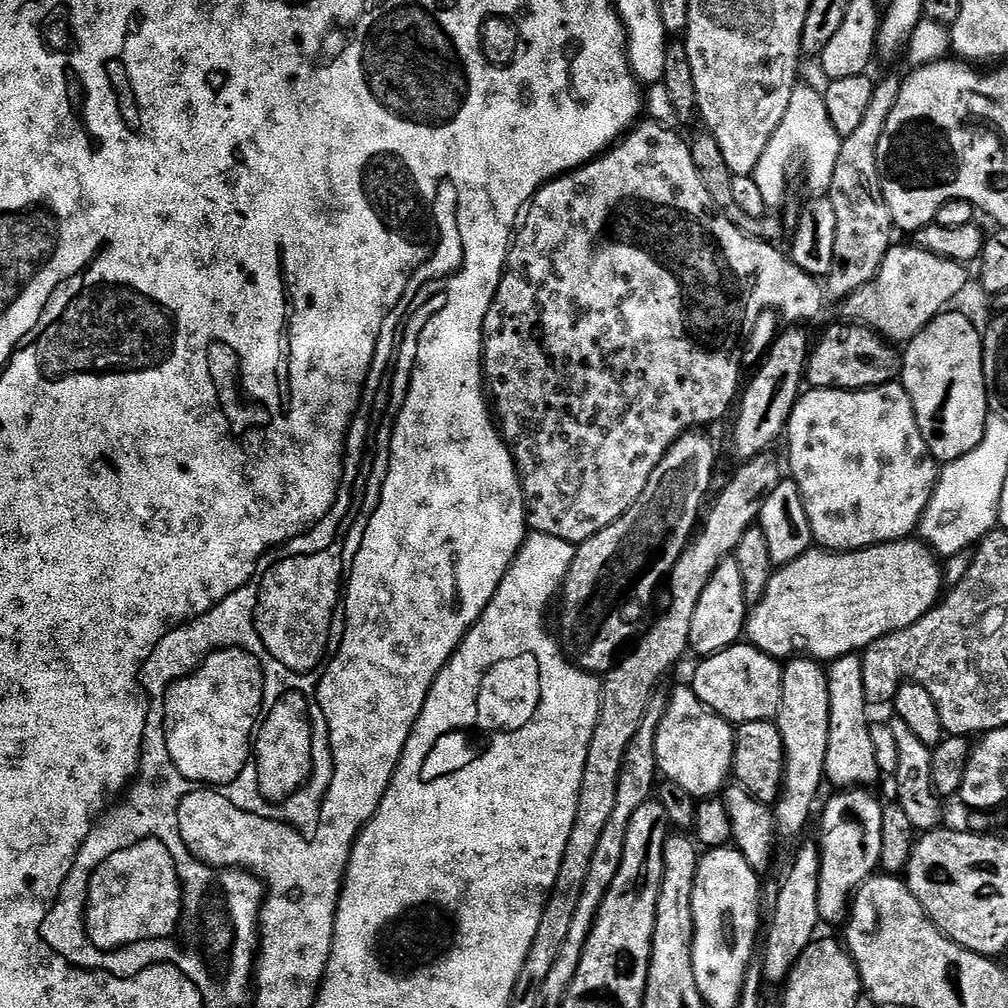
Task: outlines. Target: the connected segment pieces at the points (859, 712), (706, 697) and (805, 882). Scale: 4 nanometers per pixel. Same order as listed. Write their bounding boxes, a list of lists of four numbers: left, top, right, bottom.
[[824,654,882,790],[690,642,784,726],[762,843,822,986]]

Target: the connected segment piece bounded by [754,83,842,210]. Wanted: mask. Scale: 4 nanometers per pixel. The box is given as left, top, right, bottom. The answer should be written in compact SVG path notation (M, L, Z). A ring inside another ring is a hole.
M801 83L790 94L790 106L786 106L786 114L782 114L782 122L778 122L778 130L766 142L766 150L762 150L762 158L755 170L755 177L760 181L762 199L770 210L784 200L784 187L788 184L788 167L795 162L796 156L804 159L804 168L808 171L808 184L816 194L827 193L830 182L834 178L834 166L838 162L841 136L834 130L834 122L830 122L830 114L826 114L826 102L819 91L815 92L810 85Z

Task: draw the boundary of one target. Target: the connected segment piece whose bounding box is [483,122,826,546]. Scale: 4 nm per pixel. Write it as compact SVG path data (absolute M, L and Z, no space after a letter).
M637 123L619 143L589 164L539 188L523 213L522 223L508 249L504 276L484 318L484 383L504 442L511 448L520 472L528 527L534 532L554 534L554 538L577 546L606 530L606 526L622 518L622 514L634 506L638 494L642 494L646 482L650 482L654 466L662 462L666 450L670 450L679 436L722 419L728 407L730 412L737 403L742 388L740 360L736 356L716 356L716 352L730 351L732 340L742 339L744 327L754 323L763 312L777 312L789 325L804 326L807 320L819 318L826 301L825 289L817 277L803 272L785 253L783 256L775 243L742 234L730 218L719 212L714 198L710 198L710 190L702 186L702 178L698 178L698 170L694 170L689 141L672 131L676 130L663 124Z

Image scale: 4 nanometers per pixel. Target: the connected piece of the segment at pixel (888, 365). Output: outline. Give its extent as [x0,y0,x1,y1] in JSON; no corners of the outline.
[806,322,902,390]

